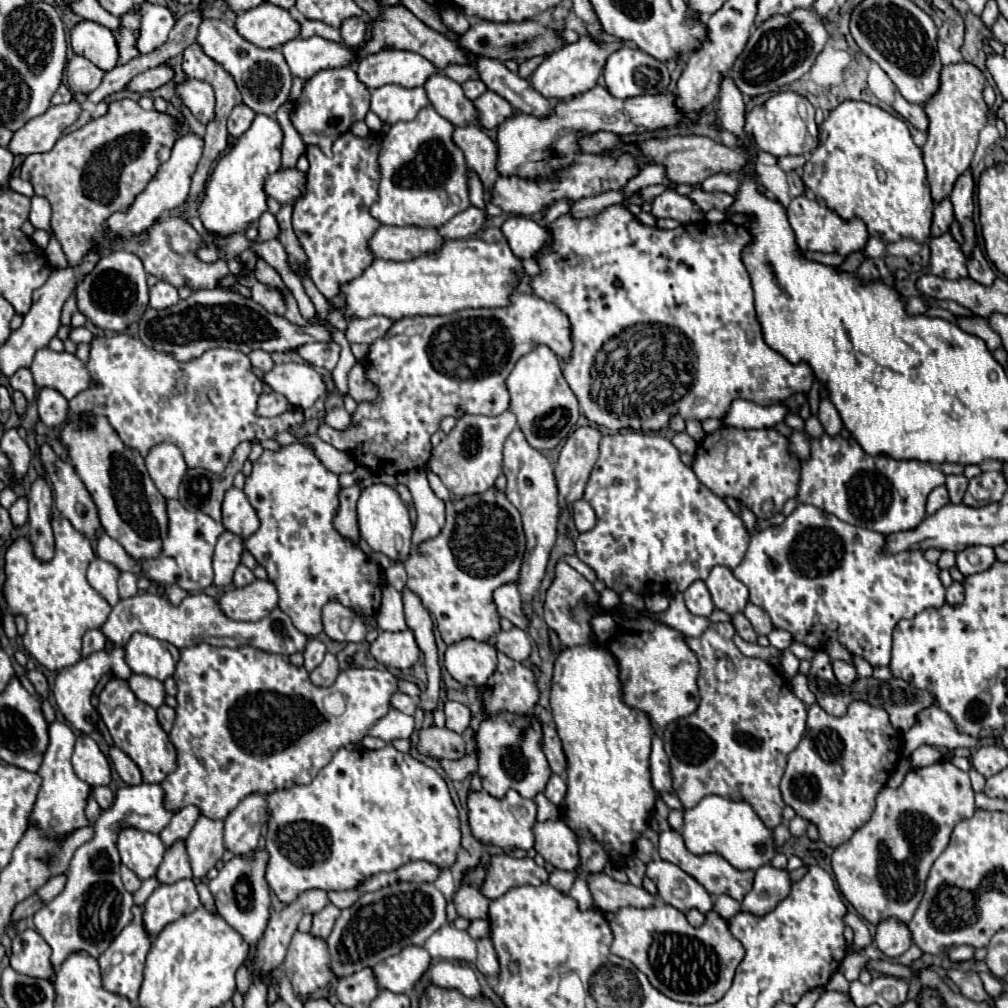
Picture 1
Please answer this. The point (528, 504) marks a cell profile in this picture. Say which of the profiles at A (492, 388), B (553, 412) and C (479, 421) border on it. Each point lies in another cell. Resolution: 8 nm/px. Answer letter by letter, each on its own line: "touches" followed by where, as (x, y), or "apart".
A: apart
B: touches (529, 442)
C: touches (503, 447)

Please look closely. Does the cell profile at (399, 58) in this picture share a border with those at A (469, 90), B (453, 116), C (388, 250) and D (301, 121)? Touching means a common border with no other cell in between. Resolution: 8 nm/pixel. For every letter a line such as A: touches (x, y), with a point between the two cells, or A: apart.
A: apart
B: touches (429, 77)
C: apart
D: touches (359, 79)

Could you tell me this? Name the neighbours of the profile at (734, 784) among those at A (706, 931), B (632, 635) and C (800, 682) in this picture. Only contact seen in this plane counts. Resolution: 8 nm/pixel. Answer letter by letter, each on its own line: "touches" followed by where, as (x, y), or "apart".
A: apart
B: touches (696, 683)
C: touches (795, 694)

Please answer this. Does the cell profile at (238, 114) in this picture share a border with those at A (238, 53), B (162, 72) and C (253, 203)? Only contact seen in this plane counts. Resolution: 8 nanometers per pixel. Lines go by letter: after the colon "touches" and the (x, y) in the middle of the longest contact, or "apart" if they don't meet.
A: touches (249, 107)
B: apart
C: touches (248, 128)

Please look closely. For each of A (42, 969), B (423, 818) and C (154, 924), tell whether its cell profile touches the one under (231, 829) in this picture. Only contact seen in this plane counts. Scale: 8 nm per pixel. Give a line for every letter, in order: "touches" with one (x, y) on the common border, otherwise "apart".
A: apart
B: touches (267, 815)
C: apart

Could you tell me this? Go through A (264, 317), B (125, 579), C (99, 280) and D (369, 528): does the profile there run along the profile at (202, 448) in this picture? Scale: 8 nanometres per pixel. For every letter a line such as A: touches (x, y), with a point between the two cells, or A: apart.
A: touches (192, 358)
B: apart
C: touches (117, 333)
D: apart

